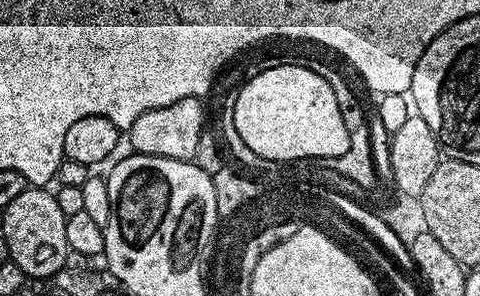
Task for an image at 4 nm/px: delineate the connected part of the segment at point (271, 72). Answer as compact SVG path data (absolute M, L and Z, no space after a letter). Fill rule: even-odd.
M296 62L277 64L274 68L265 68L257 72L237 92L233 100L233 132L241 133L243 139L252 148L257 149L257 156L301 156L304 158L323 158L330 160L339 154L347 154L349 145L349 127L339 114L339 102L335 90L313 70L304 69Z

